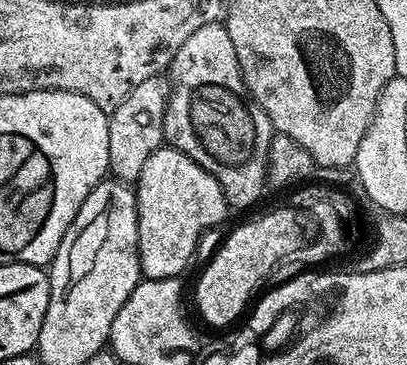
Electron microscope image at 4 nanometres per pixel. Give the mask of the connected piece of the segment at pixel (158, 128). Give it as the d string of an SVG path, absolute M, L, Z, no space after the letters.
M147 74L144 80L134 85L117 110L110 113L109 126L109 172L116 180L124 182L138 181L141 170L145 170L145 162L149 162L149 154L164 147L163 119L167 114L167 101L171 97L172 85L163 74Z

